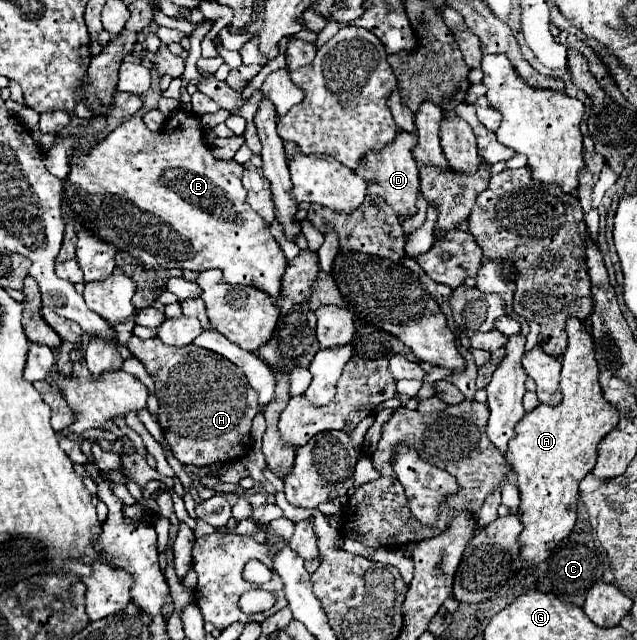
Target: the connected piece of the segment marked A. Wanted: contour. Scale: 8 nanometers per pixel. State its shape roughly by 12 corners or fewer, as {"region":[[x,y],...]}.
{"region":[[569,319],[563,401],[515,427],[519,557],[571,533],[579,483],[619,421],[593,339]]}

